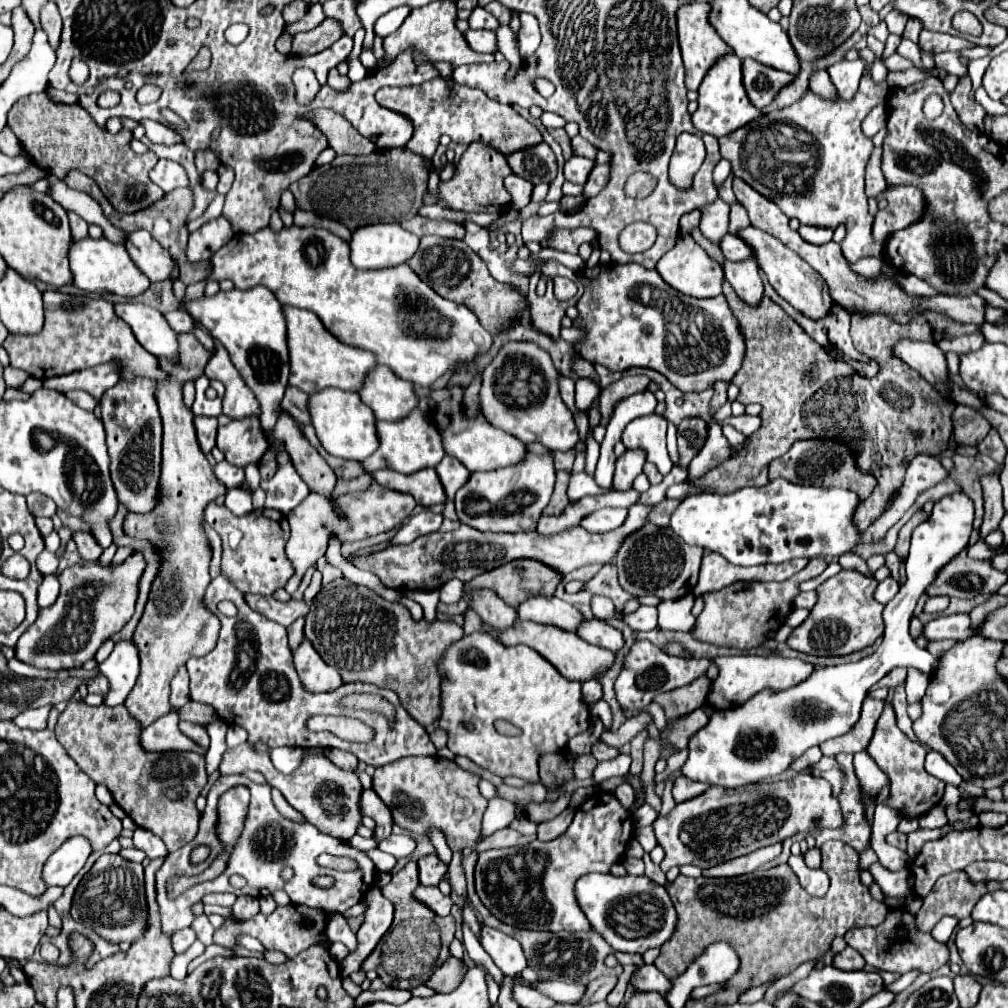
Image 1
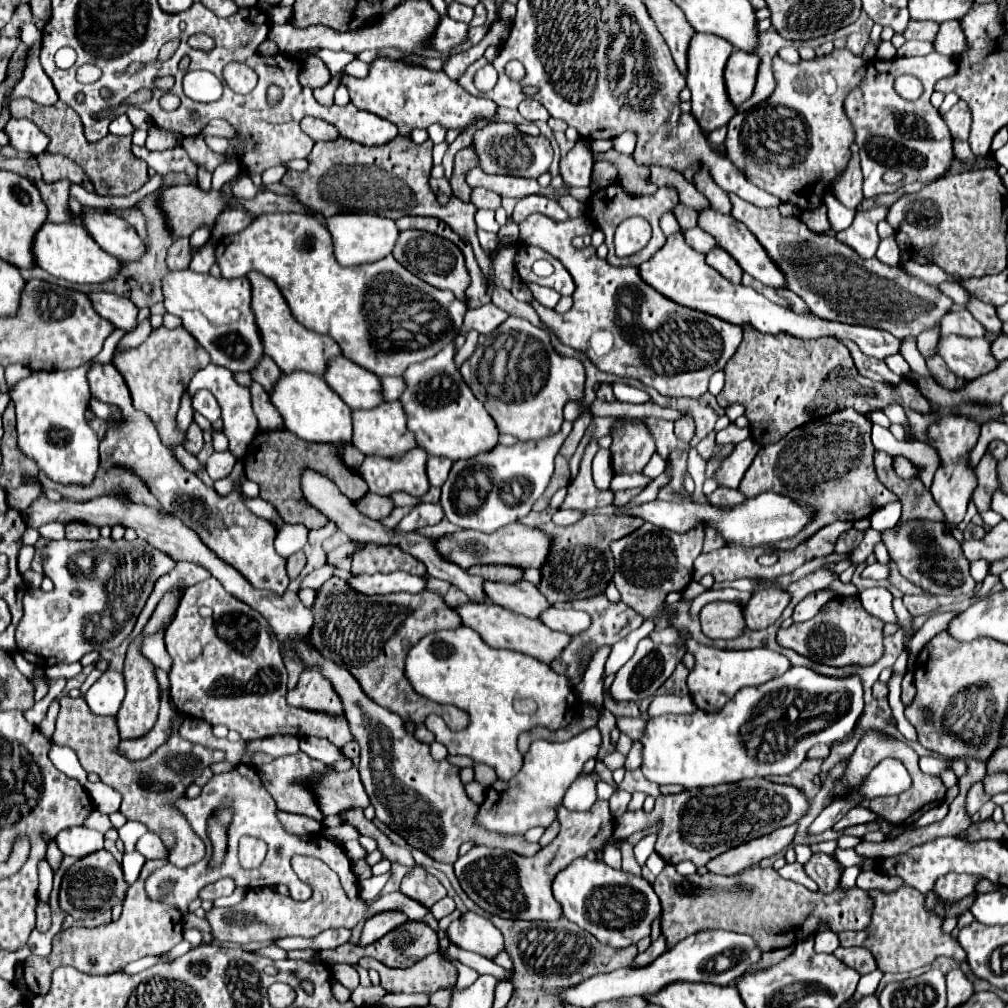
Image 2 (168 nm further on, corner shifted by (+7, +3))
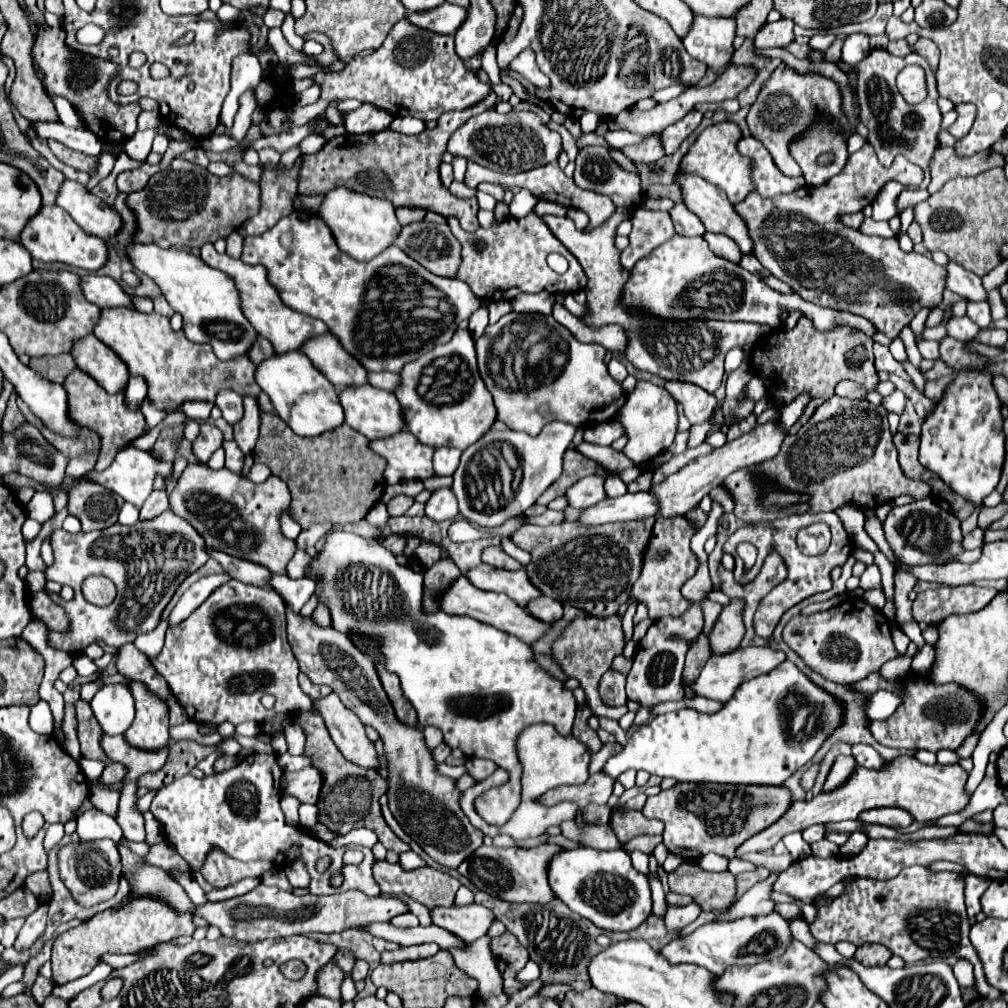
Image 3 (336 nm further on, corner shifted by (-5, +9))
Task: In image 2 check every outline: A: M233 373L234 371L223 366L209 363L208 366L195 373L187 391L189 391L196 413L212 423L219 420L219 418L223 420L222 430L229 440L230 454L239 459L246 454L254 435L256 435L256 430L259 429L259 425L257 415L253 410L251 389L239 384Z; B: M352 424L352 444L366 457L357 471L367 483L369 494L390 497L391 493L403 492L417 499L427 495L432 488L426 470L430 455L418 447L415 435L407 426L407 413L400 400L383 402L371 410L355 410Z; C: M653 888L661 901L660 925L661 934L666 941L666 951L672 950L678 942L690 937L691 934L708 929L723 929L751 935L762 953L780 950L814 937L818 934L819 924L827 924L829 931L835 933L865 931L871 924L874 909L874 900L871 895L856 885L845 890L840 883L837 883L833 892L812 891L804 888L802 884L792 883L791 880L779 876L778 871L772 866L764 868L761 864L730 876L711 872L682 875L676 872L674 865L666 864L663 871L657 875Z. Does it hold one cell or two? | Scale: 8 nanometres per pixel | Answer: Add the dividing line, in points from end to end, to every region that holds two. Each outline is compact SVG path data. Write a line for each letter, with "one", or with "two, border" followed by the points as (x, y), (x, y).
A: two, border (192, 398), (198, 389), (206, 388), (218, 403), (221, 412), (220, 417)
B: two, border (418, 448), (408, 452), (400, 459), (389, 459), (382, 456), (366, 457)
C: one

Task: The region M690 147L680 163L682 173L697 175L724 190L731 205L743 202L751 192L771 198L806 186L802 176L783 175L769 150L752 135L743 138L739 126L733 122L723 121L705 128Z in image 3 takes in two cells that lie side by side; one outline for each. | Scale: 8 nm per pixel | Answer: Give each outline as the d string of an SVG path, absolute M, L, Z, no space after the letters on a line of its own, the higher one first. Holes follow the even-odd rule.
M730 121L715 123L705 128L683 156L680 170L682 173L697 175L719 187L720 190L724 190L731 205L743 202L751 192L756 192L756 187L752 180L754 167L752 158L738 151L738 143L741 139L739 126Z
M752 135L738 143L740 154L751 157L753 162L752 180L756 192L763 197L771 198L777 194L795 192L806 186L802 176L785 176L773 161L771 154L759 140Z

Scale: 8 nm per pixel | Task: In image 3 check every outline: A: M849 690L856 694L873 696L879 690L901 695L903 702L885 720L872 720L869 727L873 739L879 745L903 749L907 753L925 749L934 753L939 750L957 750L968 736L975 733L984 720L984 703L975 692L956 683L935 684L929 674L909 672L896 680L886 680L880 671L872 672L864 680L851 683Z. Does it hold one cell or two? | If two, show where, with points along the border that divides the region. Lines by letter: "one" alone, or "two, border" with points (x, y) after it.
A: one

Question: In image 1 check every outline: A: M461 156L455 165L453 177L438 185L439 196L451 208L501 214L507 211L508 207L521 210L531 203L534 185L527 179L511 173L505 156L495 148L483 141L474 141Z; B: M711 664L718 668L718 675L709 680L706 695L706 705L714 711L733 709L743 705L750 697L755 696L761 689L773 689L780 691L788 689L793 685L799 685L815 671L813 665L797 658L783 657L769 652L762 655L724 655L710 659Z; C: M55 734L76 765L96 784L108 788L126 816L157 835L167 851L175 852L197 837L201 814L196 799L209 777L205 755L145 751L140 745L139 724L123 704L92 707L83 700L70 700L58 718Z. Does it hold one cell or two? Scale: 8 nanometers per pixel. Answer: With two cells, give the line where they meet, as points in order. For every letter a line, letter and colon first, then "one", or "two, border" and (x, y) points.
A: two, border (511, 173), (503, 181), (505, 190), (509, 195), (509, 206)
B: one
C: one

